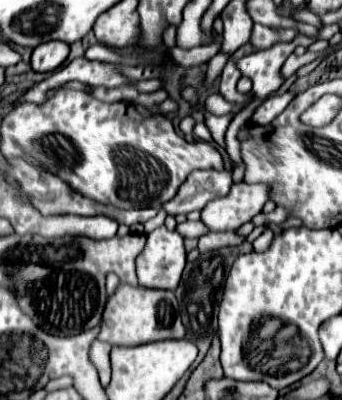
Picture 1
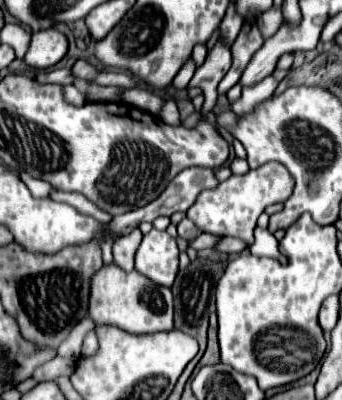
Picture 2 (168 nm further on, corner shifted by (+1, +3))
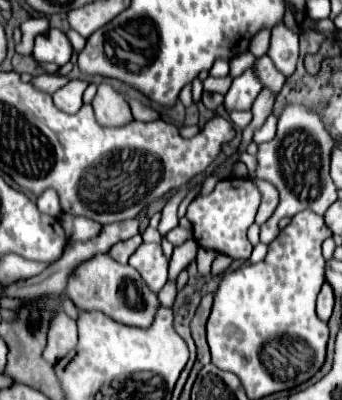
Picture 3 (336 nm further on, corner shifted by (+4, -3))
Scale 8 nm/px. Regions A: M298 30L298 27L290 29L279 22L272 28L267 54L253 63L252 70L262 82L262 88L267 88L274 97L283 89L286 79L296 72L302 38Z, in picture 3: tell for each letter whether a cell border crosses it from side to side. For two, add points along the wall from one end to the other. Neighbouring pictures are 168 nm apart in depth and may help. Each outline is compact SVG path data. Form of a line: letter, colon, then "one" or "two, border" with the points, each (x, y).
A: two, border (265, 55), (274, 66), (286, 78)

